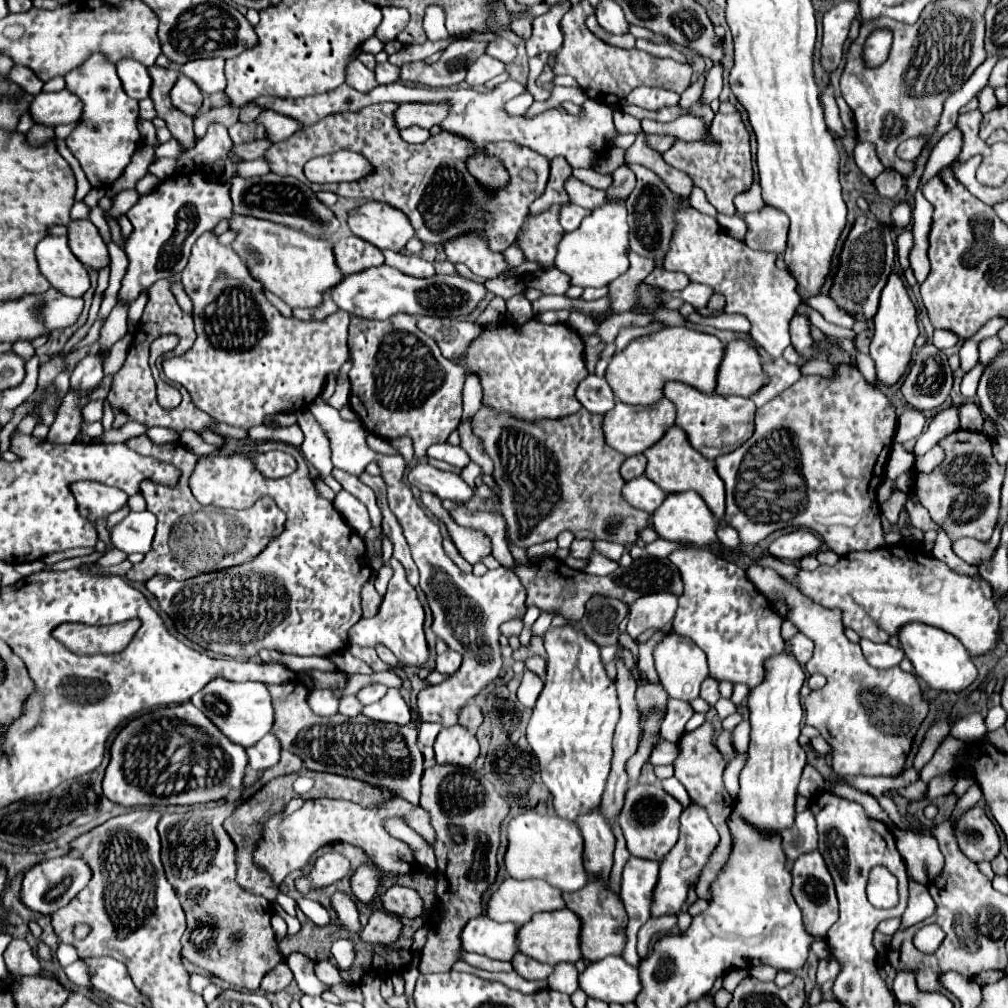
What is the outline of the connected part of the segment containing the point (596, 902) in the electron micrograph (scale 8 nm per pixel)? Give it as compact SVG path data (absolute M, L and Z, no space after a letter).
M590 880L584 888L572 892L572 894L564 894L562 896L564 902L566 902L566 908L572 910L574 914L578 914L580 922L582 922L582 928L580 928L580 950L582 950L582 956L590 962L596 962L600 958L606 958L610 954L622 954L624 950L624 930L626 930L626 922L628 922L628 916L624 912L624 906L620 902L620 898L616 894L612 894L608 890L608 886L596 882L596 880Z

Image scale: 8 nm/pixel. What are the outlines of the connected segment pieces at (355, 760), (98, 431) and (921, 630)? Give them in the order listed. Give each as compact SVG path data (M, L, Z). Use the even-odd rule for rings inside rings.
M294 680L292 684L266 684L272 696L274 724L272 734L284 750L296 752L308 770L330 772L362 780L366 784L388 788L394 796L418 806L422 778L422 750L416 742L416 730L410 726L374 722L366 716L344 718L340 714L322 718L312 714L306 704L308 690Z
M94 422L94 424L82 424L82 434L86 434L92 440L98 440L104 434L104 426L102 422Z
M914 622L914 624L900 628L898 638L900 638L900 644L902 644L906 658L914 666L916 676L922 678L934 690L960 692L960 690L968 688L978 678L978 670L976 670L974 662L970 660L968 650L956 640L956 636L952 636L940 628L932 628L928 624Z

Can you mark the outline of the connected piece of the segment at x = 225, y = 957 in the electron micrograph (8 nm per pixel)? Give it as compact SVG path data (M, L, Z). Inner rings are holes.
M224 802L216 808L200 806L180 814L164 814L158 824L162 864L188 920L182 936L182 956L232 986L258 990L264 974L280 964L282 956L270 926L270 902L236 886L236 846L222 828L234 806ZM232 934L240 934L242 940L232 942Z

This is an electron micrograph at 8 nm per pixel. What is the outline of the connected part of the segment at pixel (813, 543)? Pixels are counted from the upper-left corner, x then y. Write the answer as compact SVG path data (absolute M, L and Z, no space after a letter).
M796 530L790 534L778 536L768 552L780 560L802 560L804 556L812 556L820 550L822 540L810 530Z

